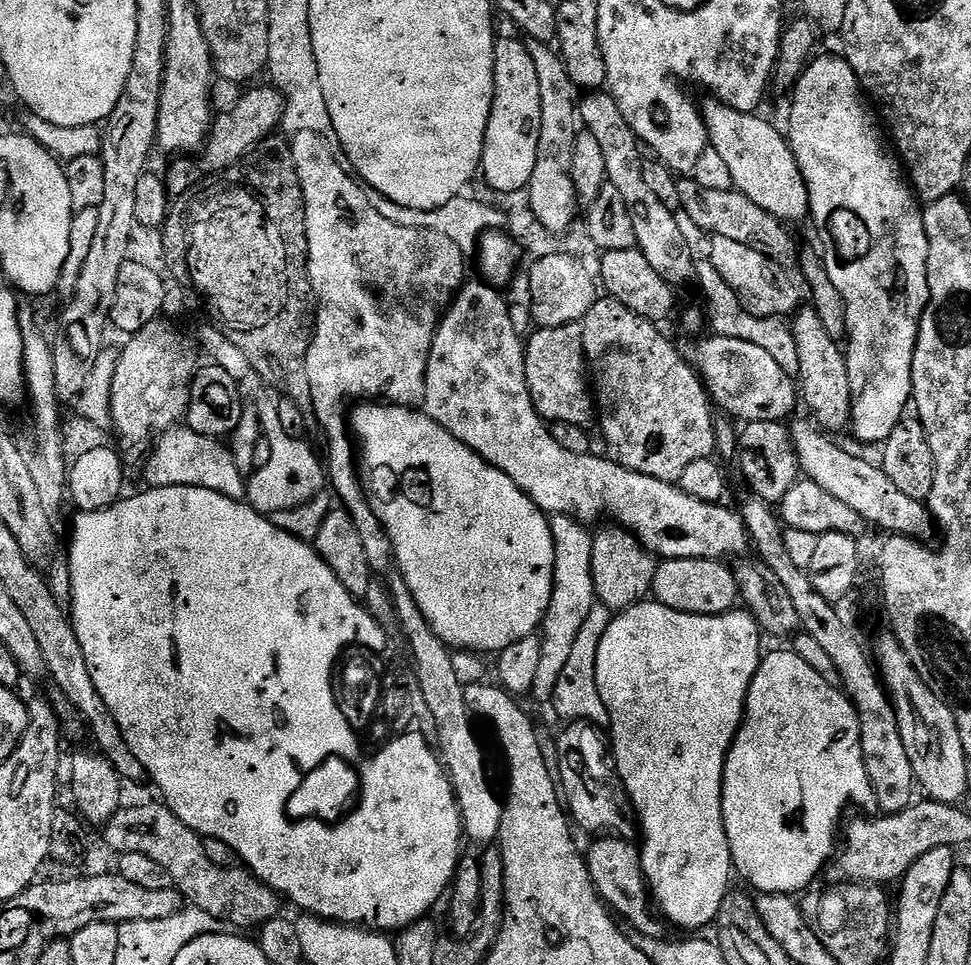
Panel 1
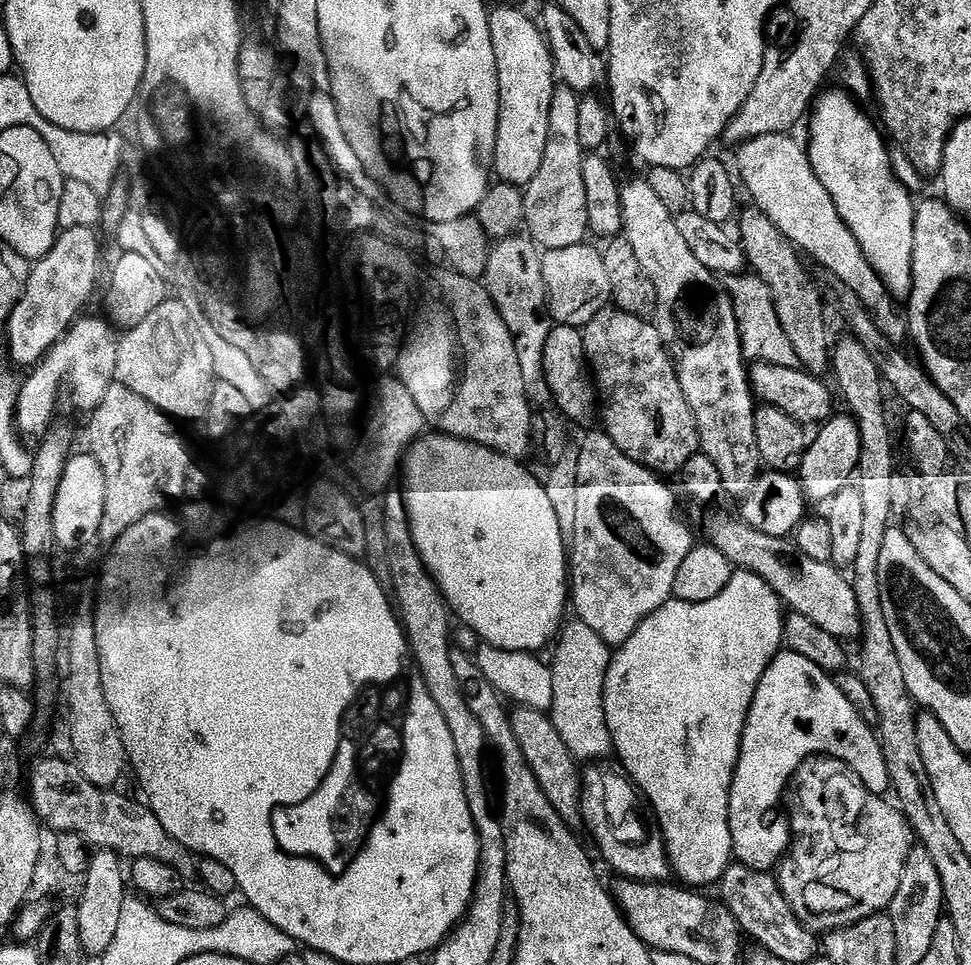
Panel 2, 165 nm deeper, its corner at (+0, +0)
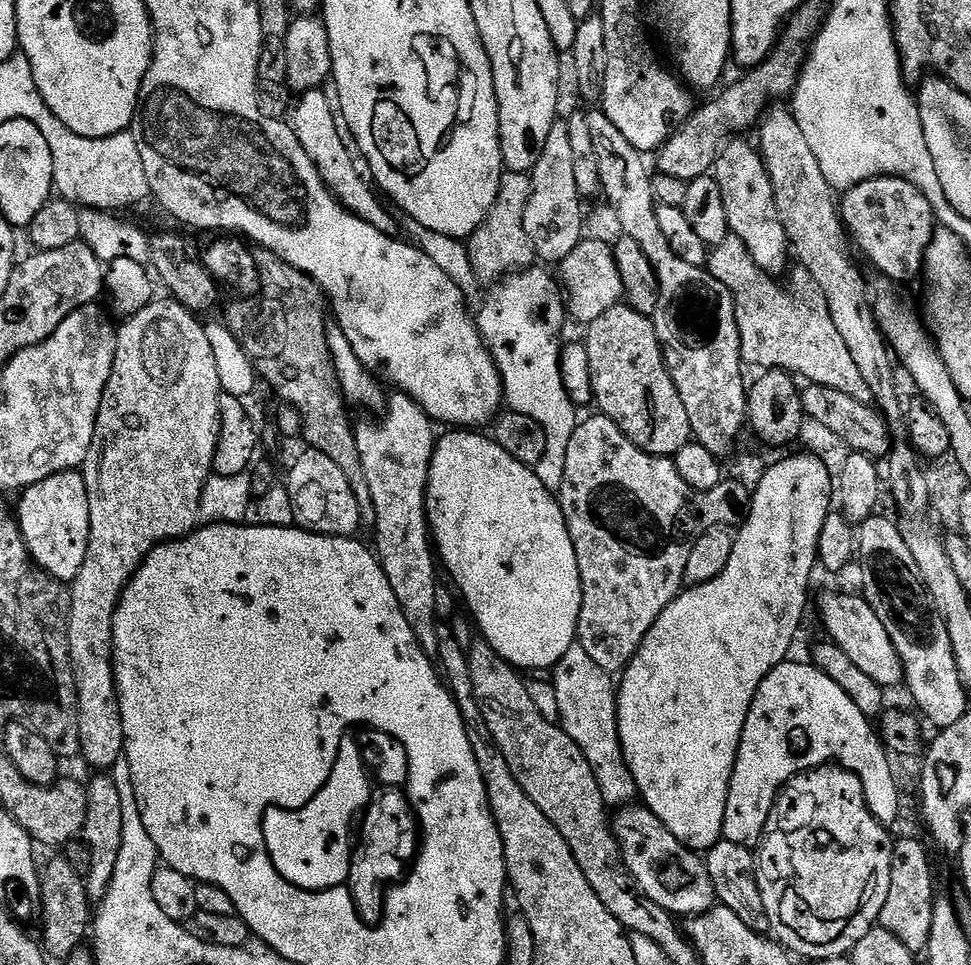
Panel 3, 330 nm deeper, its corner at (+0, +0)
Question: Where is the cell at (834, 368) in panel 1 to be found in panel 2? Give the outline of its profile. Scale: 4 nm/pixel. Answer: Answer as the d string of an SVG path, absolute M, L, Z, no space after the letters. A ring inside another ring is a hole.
M748 206L743 212L744 209L738 216L738 243L744 249L744 258L751 271L773 298L778 321L794 348L794 354L797 355L797 365L813 374L827 373L830 368L830 339L828 340L828 328L824 325L826 305L817 281L808 277L801 253L793 248L790 241L780 233L778 226L774 226L774 222L770 222L770 218L762 214L760 208Z

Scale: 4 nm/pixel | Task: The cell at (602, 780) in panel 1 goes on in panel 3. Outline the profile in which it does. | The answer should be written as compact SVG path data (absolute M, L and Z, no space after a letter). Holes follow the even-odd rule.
M621 807L611 817L611 821L612 832L620 843L622 858L634 882L638 882L650 902L658 902L658 906L677 918L700 916L706 910L717 907L714 882L710 882L710 870L705 857L678 842L678 838L666 830L664 823L649 808Z

